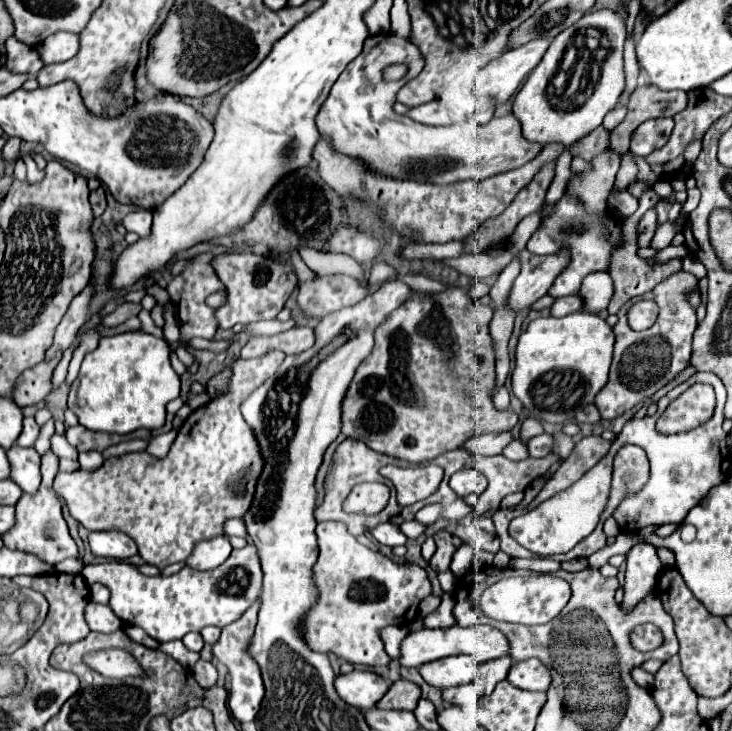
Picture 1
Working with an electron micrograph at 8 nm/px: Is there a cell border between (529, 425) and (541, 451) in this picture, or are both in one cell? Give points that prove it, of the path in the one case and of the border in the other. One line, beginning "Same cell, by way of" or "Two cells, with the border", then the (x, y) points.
Two cells, with the border (525, 442), (530, 440), (530, 438), (533, 438), (534, 436), (539, 436), (540, 434), (543, 434), (547, 431)

